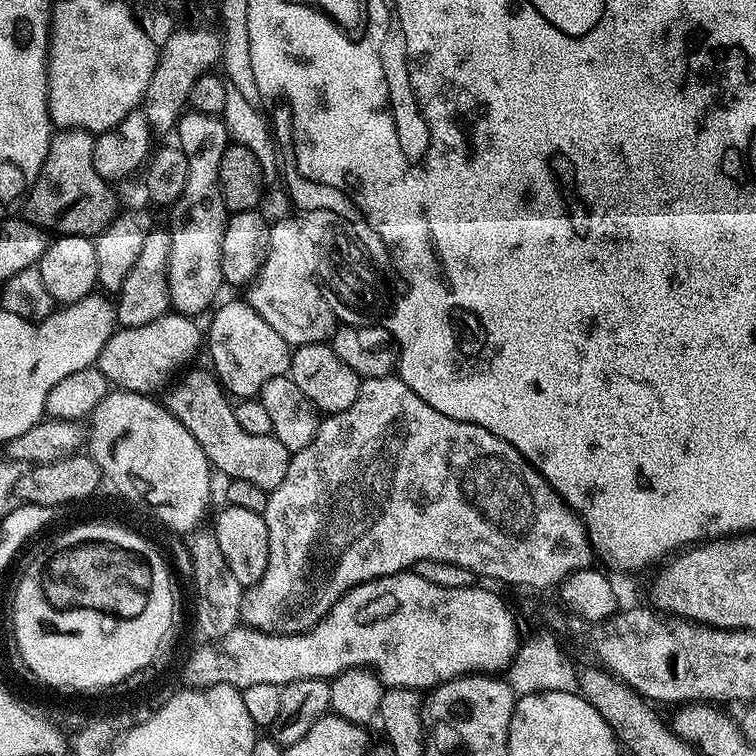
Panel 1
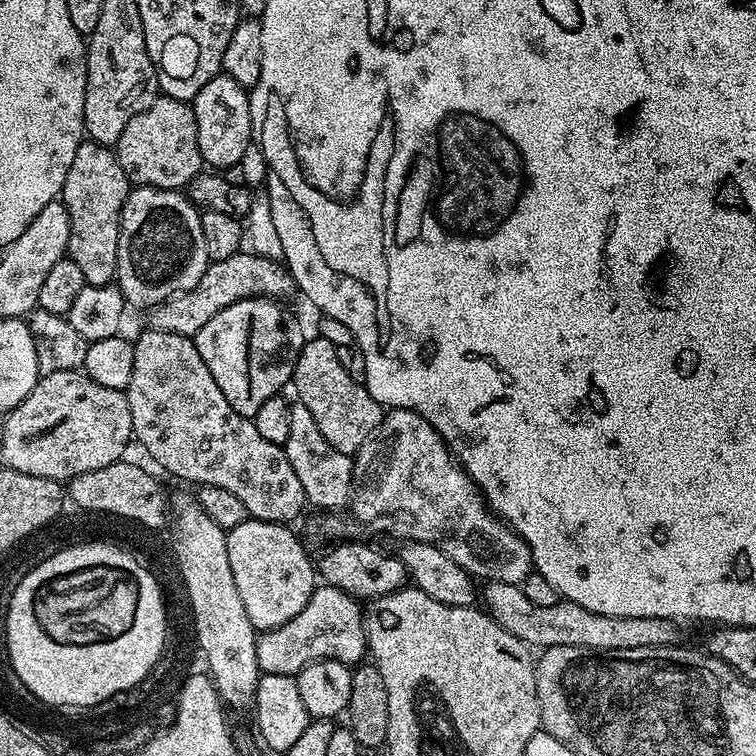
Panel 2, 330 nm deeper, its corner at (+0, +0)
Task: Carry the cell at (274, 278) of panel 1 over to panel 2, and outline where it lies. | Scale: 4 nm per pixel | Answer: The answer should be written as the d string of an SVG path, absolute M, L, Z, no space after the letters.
M241 250L225 260L211 261L206 274L202 274L202 278L198 282L198 286L194 286L194 290L183 292L180 296L171 296L166 302L162 302L158 307L151 309L147 313L147 327L162 332L173 332L174 334L195 337L196 332L202 330L202 326L206 326L206 322L210 322L210 318L214 318L214 314L218 314L223 308L234 302L253 298L267 298L284 302L287 301L286 298L291 292L292 294L294 292L292 276L283 263L267 260L267 258L257 256L248 250Z

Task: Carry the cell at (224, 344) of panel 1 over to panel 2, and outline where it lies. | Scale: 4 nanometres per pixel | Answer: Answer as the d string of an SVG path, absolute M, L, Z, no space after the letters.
M267 298L239 300L214 314L214 318L210 318L210 322L206 322L206 326L196 332L194 339L198 354L202 354L202 362L206 362L210 374L214 374L214 382L218 382L222 394L226 394L226 402L230 402L230 406L234 406L238 414L254 418L262 402L266 402L271 396L281 395L285 391L283 388L289 387L306 333L284 307L283 303Z

